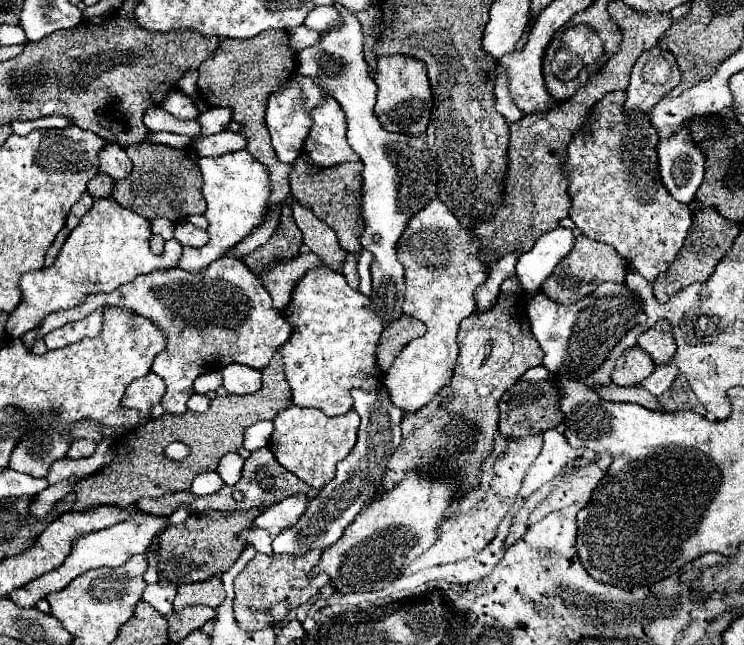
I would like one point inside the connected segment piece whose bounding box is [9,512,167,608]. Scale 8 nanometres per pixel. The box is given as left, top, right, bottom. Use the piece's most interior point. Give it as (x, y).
(111, 547)

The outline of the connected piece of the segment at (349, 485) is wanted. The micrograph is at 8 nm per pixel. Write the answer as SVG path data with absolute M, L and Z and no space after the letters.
M379 388L377 392L353 390L351 396L353 408L361 416L357 444L353 446L351 454L337 464L335 478L321 488L317 498L309 502L309 508L299 518L299 522L273 540L275 554L299 556L313 548L329 548L333 542L339 540L343 530L355 520L355 516L365 508L365 504L381 490L387 460L389 456L393 456L395 448L402 440L401 422L404 413L389 402L389 396L385 396L385 388Z

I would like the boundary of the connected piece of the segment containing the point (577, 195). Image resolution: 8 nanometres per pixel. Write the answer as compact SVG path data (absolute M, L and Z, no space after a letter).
M611 92L599 100L589 114L589 128L581 128L577 136L571 138L565 156L565 174L569 176L569 218L575 226L591 240L609 244L629 260L629 266L653 282L661 272L669 268L677 252L683 246L687 230L691 226L691 210L687 204L677 202L665 190L665 184L657 168L657 144L659 132L651 124L649 114L645 112L627 112L625 110L627 92Z

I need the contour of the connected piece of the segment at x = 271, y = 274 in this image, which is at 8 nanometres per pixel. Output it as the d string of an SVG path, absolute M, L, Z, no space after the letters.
M313 252L307 254L299 254L291 260L281 260L277 264L273 264L271 268L267 268L259 278L265 286L265 290L269 292L269 296L273 298L273 306L277 310L283 310L289 304L289 296L293 292L295 282L313 266L323 264L321 258L317 258Z

